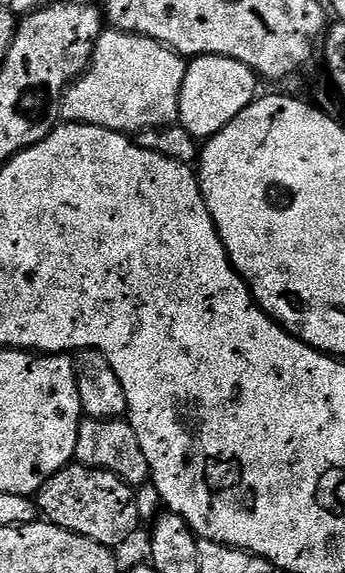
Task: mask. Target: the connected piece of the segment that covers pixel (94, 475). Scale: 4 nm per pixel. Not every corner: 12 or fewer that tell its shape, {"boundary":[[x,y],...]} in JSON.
{"boundary":[[68,464],[39,489],[52,526],[116,548],[139,526],[133,487]]}

